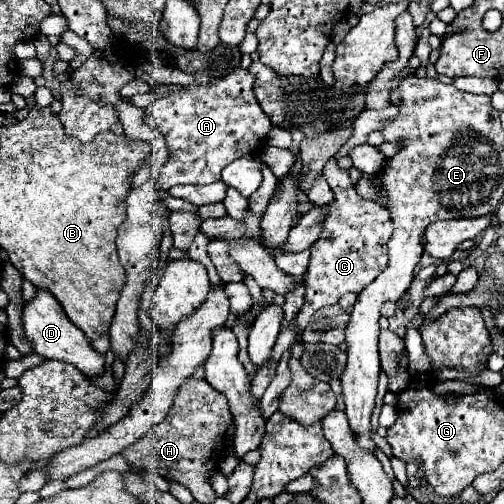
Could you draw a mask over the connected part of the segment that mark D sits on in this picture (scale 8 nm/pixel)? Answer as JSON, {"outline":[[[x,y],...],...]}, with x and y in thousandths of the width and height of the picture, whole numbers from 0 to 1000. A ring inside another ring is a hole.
{"outline":[[[71,573],[71,585],[48,601],[44,613],[44,653],[63,692],[87,712],[115,712],[155,728],[171,748],[198,744],[206,736],[206,708],[183,692],[171,665],[131,629],[119,601],[91,573]]]}

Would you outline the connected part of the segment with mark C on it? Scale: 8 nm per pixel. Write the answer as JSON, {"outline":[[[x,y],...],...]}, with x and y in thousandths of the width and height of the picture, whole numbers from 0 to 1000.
{"outline":[[[655,315],[647,323],[643,347],[663,379],[663,399],[651,403],[651,431],[643,438],[643,458],[615,494],[619,506],[607,538],[603,605],[587,625],[595,657],[603,657],[623,617],[647,605],[667,605],[675,589],[687,581],[714,581],[770,530],[766,478],[778,466],[774,423],[762,411],[746,407],[742,399],[714,391],[690,351],[690,339],[675,339],[667,315]]]}

